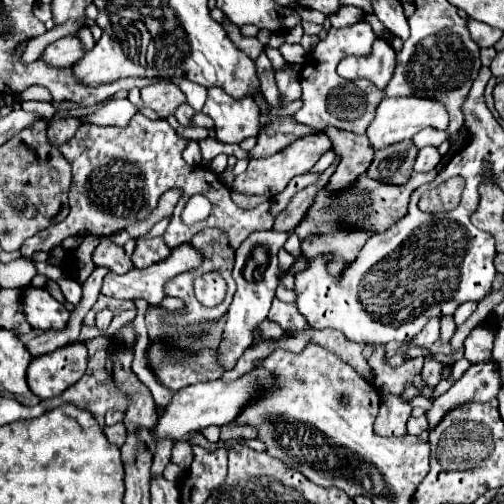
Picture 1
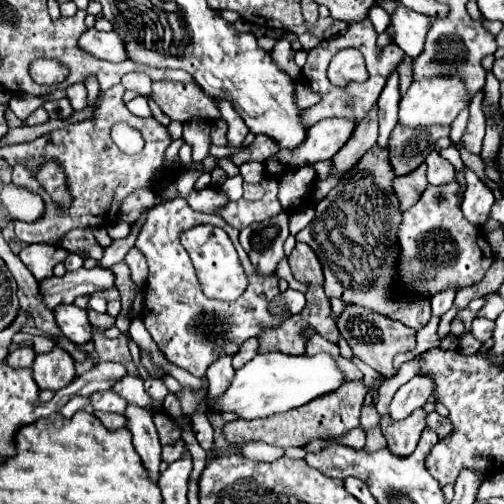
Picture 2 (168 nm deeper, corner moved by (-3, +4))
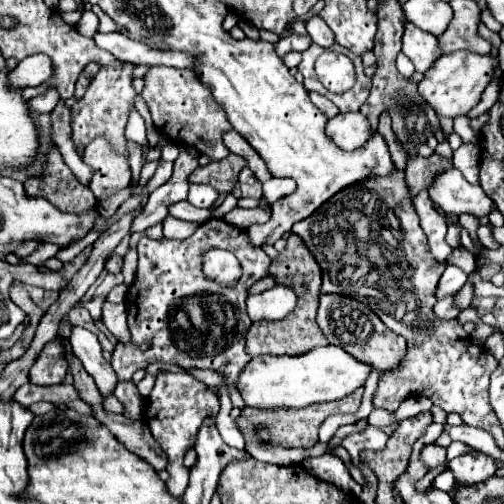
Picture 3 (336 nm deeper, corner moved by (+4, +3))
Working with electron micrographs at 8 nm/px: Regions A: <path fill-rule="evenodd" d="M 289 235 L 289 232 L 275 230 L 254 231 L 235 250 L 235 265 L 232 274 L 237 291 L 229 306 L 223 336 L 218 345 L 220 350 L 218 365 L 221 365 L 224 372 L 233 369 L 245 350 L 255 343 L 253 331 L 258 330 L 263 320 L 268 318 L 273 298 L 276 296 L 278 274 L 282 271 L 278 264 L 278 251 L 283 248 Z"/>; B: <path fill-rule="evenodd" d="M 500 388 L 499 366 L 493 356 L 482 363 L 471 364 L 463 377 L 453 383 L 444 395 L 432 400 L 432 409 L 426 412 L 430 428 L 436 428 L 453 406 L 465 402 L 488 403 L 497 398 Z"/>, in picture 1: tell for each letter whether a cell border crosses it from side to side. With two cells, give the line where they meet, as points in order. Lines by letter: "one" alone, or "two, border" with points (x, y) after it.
A: one
B: one

